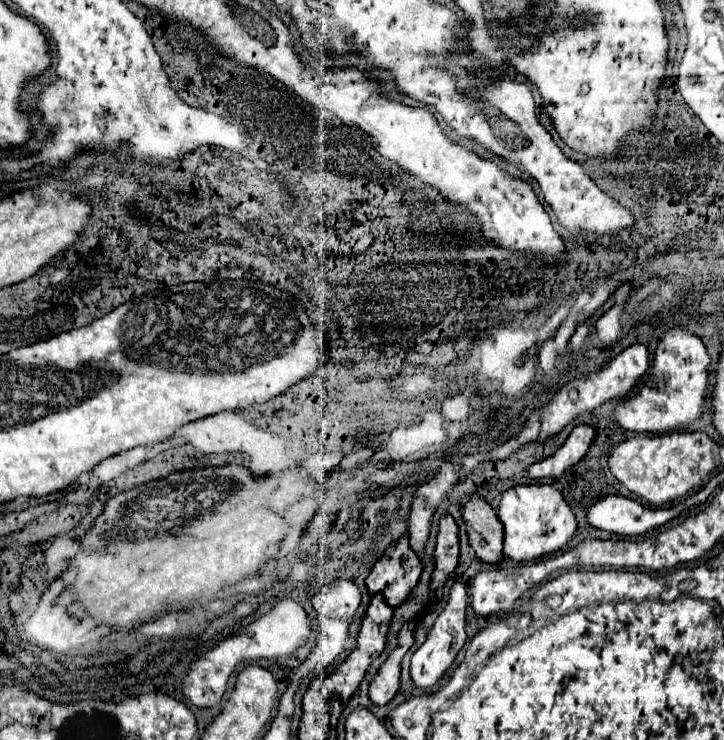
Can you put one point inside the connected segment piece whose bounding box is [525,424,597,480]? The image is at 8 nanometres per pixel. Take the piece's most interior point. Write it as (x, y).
(578, 444)

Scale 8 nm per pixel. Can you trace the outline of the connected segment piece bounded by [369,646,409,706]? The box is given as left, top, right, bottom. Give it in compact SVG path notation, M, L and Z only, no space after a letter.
M409 646L395 648L387 662L381 666L379 674L373 678L373 684L369 686L369 698L375 706L385 706L395 698L401 682L401 658L407 650Z

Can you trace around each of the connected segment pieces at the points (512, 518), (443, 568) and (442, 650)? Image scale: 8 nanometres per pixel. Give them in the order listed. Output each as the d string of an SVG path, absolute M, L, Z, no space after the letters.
M549 484L541 486L515 486L503 492L501 506L499 506L499 518L505 528L505 542L503 552L505 556L527 562L537 560L545 554L557 552L567 546L567 542L577 534L577 518L565 498L559 490L555 490Z
M443 516L439 520L439 534L435 546L435 572L433 572L433 588L443 588L449 574L459 566L459 526L451 516Z
M455 582L453 588L451 588L447 606L439 614L439 618L437 618L433 630L429 632L425 644L411 658L411 678L413 678L415 686L419 686L419 688L431 688L431 686L435 686L441 680L441 676L455 662L455 656L459 654L459 650L467 642L467 632L465 632L465 622L467 622L465 610L467 610L467 604L469 604L469 598L467 598L465 586L461 582Z

